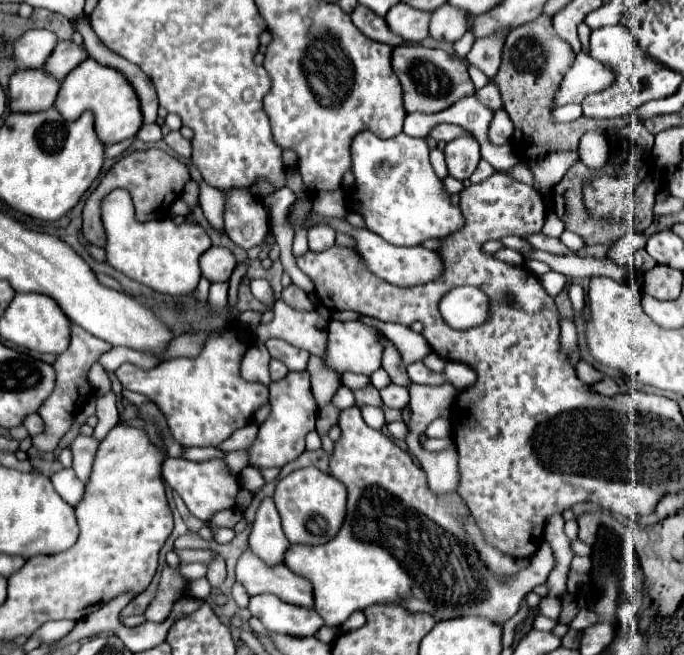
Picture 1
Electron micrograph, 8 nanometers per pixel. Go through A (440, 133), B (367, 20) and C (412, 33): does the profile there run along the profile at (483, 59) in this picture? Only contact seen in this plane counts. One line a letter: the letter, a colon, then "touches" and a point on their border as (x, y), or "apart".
A: apart
B: apart
C: apart

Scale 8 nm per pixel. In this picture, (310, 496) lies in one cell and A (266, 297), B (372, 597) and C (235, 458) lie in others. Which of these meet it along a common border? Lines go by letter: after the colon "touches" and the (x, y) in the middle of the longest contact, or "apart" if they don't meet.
A: apart
B: touches (343, 519)
C: apart

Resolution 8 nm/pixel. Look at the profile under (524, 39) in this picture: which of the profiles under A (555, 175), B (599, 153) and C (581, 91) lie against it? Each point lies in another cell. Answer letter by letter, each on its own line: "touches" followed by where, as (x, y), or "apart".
A: touches (556, 152)
B: touches (597, 132)
C: touches (571, 65)

